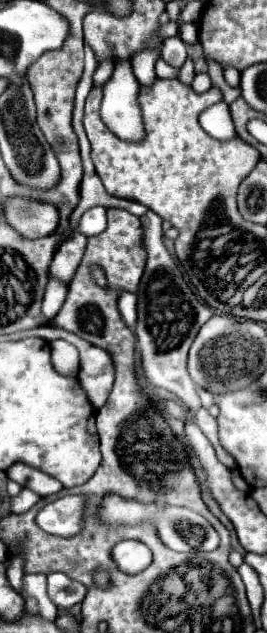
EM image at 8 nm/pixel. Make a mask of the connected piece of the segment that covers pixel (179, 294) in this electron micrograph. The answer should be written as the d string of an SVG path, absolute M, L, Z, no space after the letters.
M148 210L144 216L140 216L140 222L144 228L144 246L148 250L148 264L138 288L138 320L134 330L140 346L142 372L150 384L166 388L168 392L178 396L190 412L196 412L198 408L202 408L202 404L196 394L196 386L186 370L186 358L192 340L198 334L198 328L208 322L212 310L204 306L188 288L176 260L168 254L162 242L162 220L158 218L158 214Z

